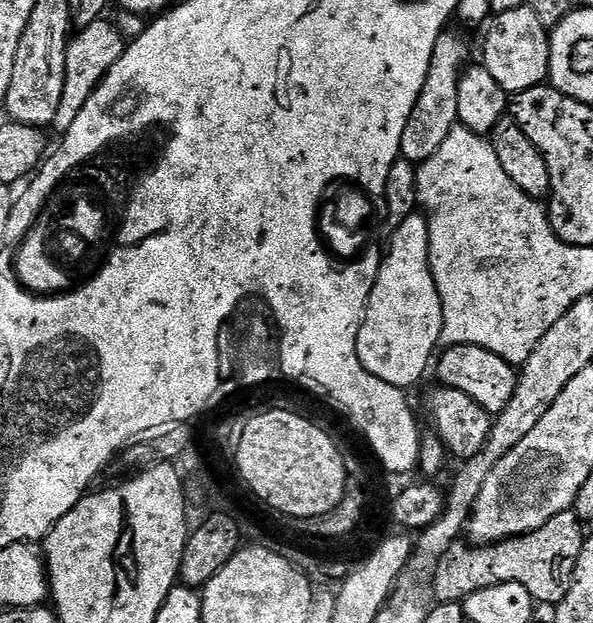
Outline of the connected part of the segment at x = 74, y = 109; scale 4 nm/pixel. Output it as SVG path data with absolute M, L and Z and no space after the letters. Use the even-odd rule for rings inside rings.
M99 18L88 26L83 27L70 39L66 52L66 81L63 84L62 99L55 113L51 129L62 134L72 130L73 122L77 119L78 112L84 110L84 106L91 101L101 79L105 77L110 68L124 54L126 40L116 27ZM93 92L93 94L92 94Z

